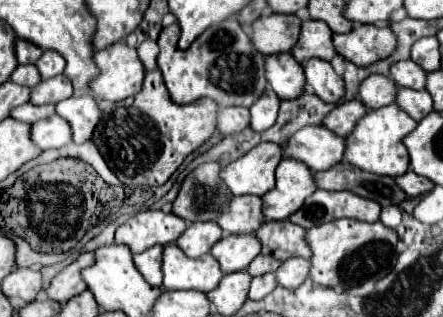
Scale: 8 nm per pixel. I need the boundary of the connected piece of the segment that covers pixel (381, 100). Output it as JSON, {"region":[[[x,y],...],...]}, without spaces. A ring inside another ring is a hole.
{"region":[[[378,74],[368,76],[360,86],[360,96],[368,110],[392,104],[396,100],[396,92],[398,92],[396,82],[388,76],[378,76]]]}

